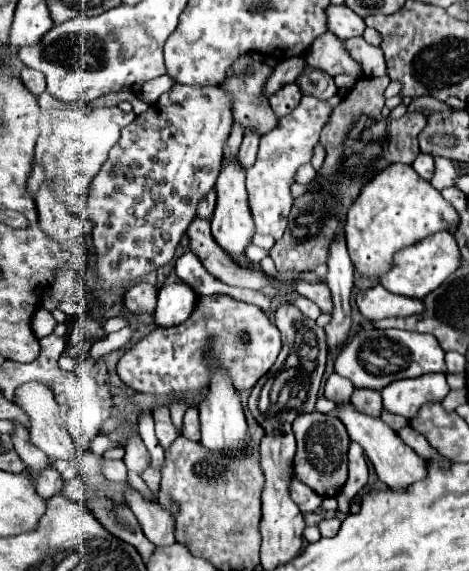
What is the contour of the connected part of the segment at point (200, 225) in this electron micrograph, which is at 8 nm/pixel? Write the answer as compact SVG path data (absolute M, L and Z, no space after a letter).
M196 215L190 227L186 229L186 235L190 239L190 251L220 281L246 289L262 289L268 285L268 279L262 273L240 267L214 243L210 235L210 219L202 219Z

